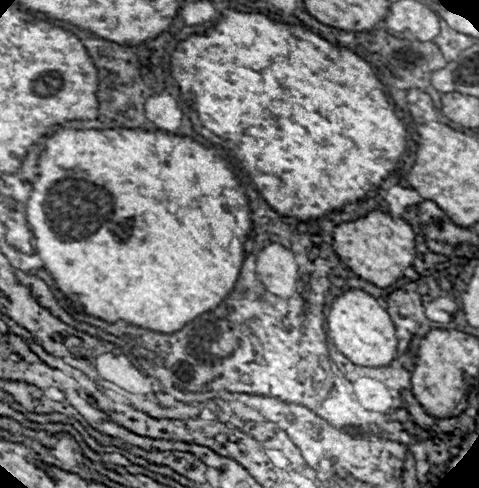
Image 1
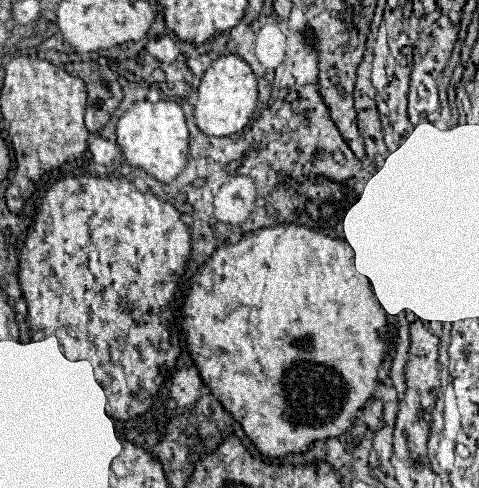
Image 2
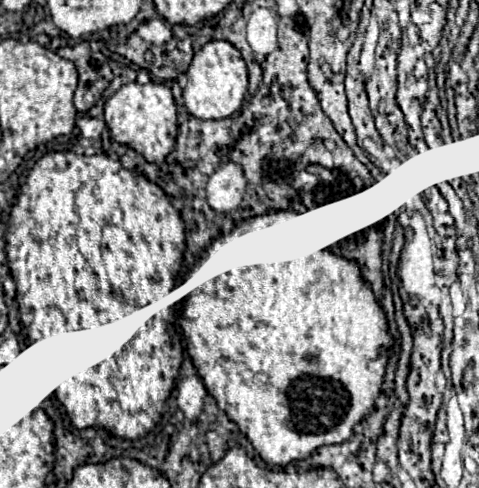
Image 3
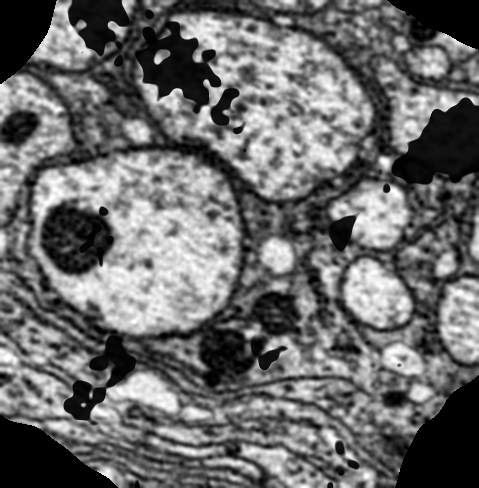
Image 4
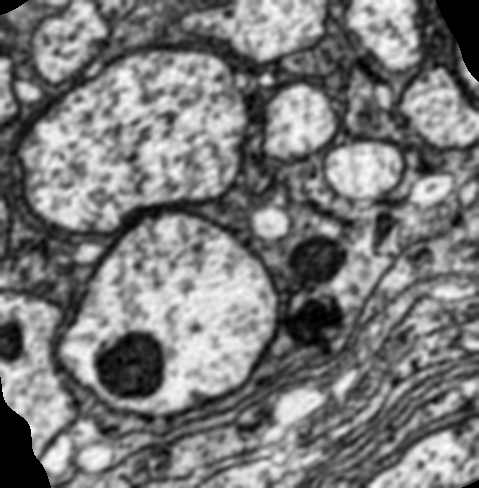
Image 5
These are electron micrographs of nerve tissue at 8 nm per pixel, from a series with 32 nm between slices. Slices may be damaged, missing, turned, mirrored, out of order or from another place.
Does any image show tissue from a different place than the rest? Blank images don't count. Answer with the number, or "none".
none

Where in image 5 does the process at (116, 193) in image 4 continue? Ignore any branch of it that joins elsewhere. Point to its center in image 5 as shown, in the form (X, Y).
(177, 314)

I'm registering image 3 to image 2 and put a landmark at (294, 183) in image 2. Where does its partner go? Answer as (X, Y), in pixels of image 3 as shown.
(287, 170)

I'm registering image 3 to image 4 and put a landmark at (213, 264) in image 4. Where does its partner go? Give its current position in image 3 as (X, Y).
(278, 276)

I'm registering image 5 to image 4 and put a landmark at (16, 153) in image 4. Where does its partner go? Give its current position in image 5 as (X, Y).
(29, 360)

